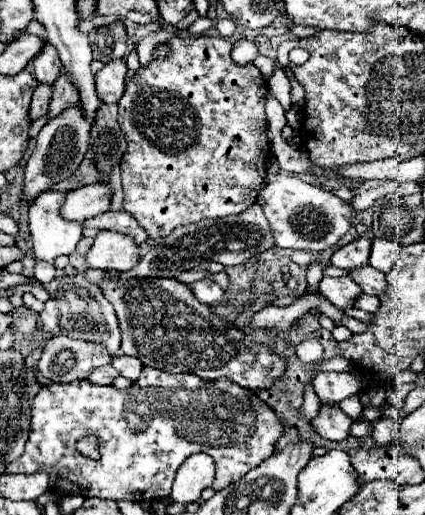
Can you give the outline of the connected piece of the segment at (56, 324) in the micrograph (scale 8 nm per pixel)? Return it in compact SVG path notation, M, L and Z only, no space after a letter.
M80 273L80 275L62 275L62 277L56 277L52 283L44 283L42 287L50 293L50 299L46 301L44 311L40 313L40 319L42 319L46 331L50 331L52 335L68 335L72 339L84 339L84 341L104 345L104 349L108 351L110 357L116 357L120 353L120 327L118 327L118 321L116 321L116 313L114 313L110 301L102 297L100 287L94 285L94 283L88 283L84 279L84 273Z

